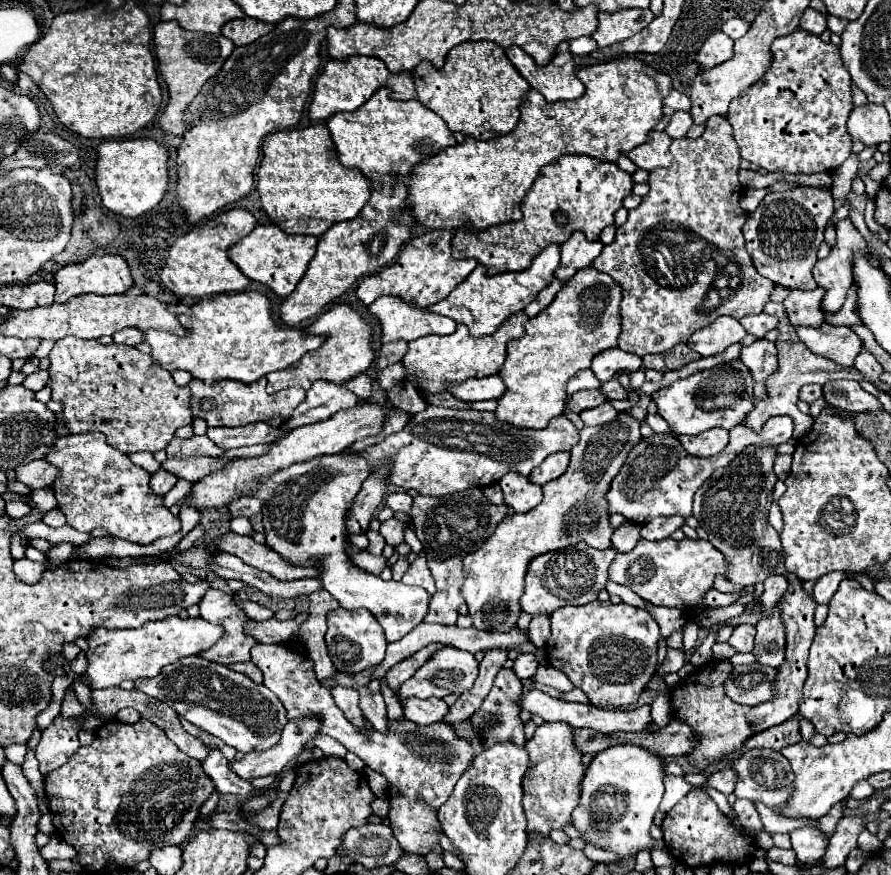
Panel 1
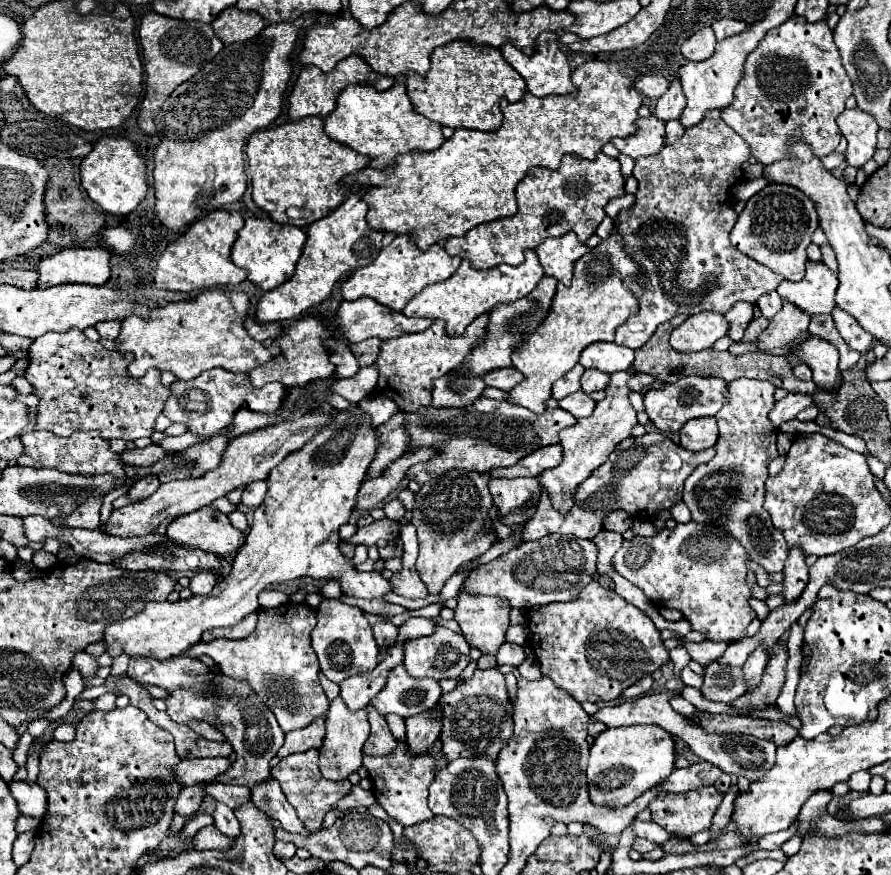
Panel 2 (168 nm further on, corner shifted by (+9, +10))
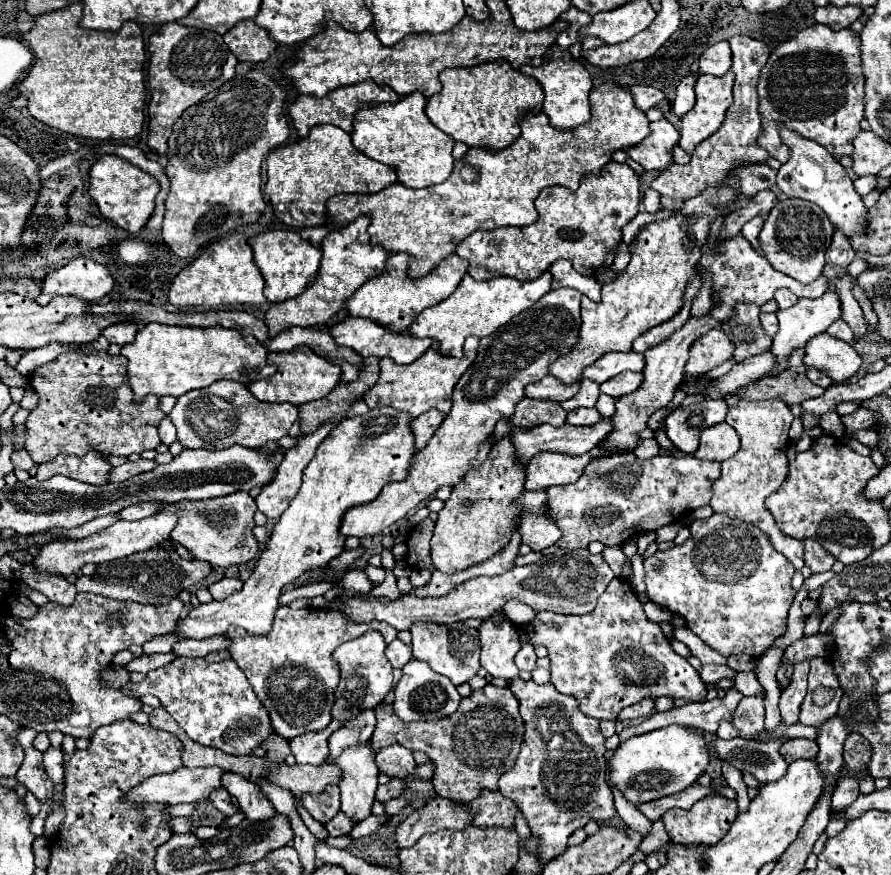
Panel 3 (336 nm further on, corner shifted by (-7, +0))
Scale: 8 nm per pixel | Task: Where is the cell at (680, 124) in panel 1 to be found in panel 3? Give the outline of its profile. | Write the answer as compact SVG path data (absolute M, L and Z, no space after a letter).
M684 76L676 88L676 98L674 98L674 112L676 116L684 116L688 110L694 106L694 76Z

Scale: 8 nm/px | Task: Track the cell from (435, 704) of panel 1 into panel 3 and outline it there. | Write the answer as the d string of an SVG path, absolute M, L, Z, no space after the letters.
M412 658L404 668L402 668L402 678L398 686L394 688L396 700L394 700L394 710L404 722L412 720L438 720L446 718L456 712L460 694L456 692L456 686L450 682L450 678L436 674L426 662Z

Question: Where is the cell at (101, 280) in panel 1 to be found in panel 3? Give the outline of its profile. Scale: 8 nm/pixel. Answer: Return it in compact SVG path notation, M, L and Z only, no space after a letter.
M76 258L44 278L36 302L48 304L54 296L76 296L86 302L98 302L112 286L114 280L106 266L90 258Z

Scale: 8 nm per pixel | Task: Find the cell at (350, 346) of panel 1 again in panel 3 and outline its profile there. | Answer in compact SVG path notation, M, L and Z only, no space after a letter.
M296 346L290 352L276 352L276 354L268 354L268 362L272 362L278 372L266 380L260 380L260 386L256 388L256 382L248 384L248 390L260 400L260 402L290 402L294 406L302 406L306 402L312 400L320 400L324 396L328 396L334 386L340 382L340 366L336 364L320 364L320 356L314 354L308 346Z

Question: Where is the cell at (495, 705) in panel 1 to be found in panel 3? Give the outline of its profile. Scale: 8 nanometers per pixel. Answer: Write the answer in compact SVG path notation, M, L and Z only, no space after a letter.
M486 684L482 690L474 690L468 698L462 698L456 714L450 718L440 718L432 722L404 722L394 714L392 704L380 702L376 706L376 732L372 734L370 746L374 752L380 752L382 748L398 742L408 750L420 750L424 752L432 764L434 764L434 786L436 792L442 798L452 798L456 802L472 802L478 798L484 790L498 790L498 780L500 776L510 770L518 758L520 744L522 744L522 734L524 734L524 722L518 712L518 702L514 694L508 688L498 688L492 684Z

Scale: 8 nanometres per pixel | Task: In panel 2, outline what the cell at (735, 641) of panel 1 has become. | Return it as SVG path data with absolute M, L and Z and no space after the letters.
M676 524L676 528L660 530L652 538L634 536L632 540L624 540L622 548L614 554L614 570L622 574L626 580L630 580L634 586L638 586L652 604L660 608L676 608L684 614L684 618L692 624L694 630L706 630L710 640L740 640L744 636L746 626L756 616L754 610L748 604L748 598L752 596L748 584L746 584L746 568L748 554L736 540L732 540L724 530L714 528L710 524Z

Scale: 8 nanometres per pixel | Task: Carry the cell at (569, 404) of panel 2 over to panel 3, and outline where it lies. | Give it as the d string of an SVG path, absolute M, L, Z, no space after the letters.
M576 408L572 412L568 412L566 422L572 426L592 426L596 420L600 420L602 416L598 414L596 408Z

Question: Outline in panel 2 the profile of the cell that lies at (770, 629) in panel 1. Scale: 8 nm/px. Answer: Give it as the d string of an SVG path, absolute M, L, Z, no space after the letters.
M758 646L746 660L744 664L744 676L748 676L748 686L754 688L760 680L762 680L762 672L764 666L768 662L768 648L766 646Z

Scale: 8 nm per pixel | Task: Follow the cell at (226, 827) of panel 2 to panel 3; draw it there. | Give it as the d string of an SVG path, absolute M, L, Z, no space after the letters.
M216 788L216 790L212 790L210 796L208 796L208 800L210 800L224 816L232 816L232 814L238 812L238 808L230 802L230 794L226 792L226 788Z

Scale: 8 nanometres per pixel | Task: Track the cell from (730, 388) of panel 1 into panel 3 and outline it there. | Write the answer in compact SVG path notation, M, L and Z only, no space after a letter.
M704 400L688 408L680 406L666 416L666 436L680 452L694 454L700 432L708 426L724 422L726 412L728 406L724 406L724 400Z

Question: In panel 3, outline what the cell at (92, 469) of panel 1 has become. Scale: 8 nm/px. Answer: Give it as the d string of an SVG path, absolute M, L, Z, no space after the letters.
M88 452L86 456L56 456L50 462L44 462L38 466L36 480L46 480L56 474L80 480L84 484L104 484L106 476L110 472L110 464L106 462L106 456Z

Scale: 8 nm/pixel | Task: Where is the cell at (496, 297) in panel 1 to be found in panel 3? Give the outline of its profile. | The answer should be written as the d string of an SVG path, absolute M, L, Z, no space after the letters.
M544 272L536 280L516 280L516 278L492 278L492 280L474 280L472 276L464 276L460 286L438 306L430 306L422 310L412 326L406 328L408 334L416 338L434 338L438 342L438 352L442 356L462 358L462 346L466 336L490 336L502 324L510 322L516 314L530 308L538 302L546 292L550 292L552 276Z

